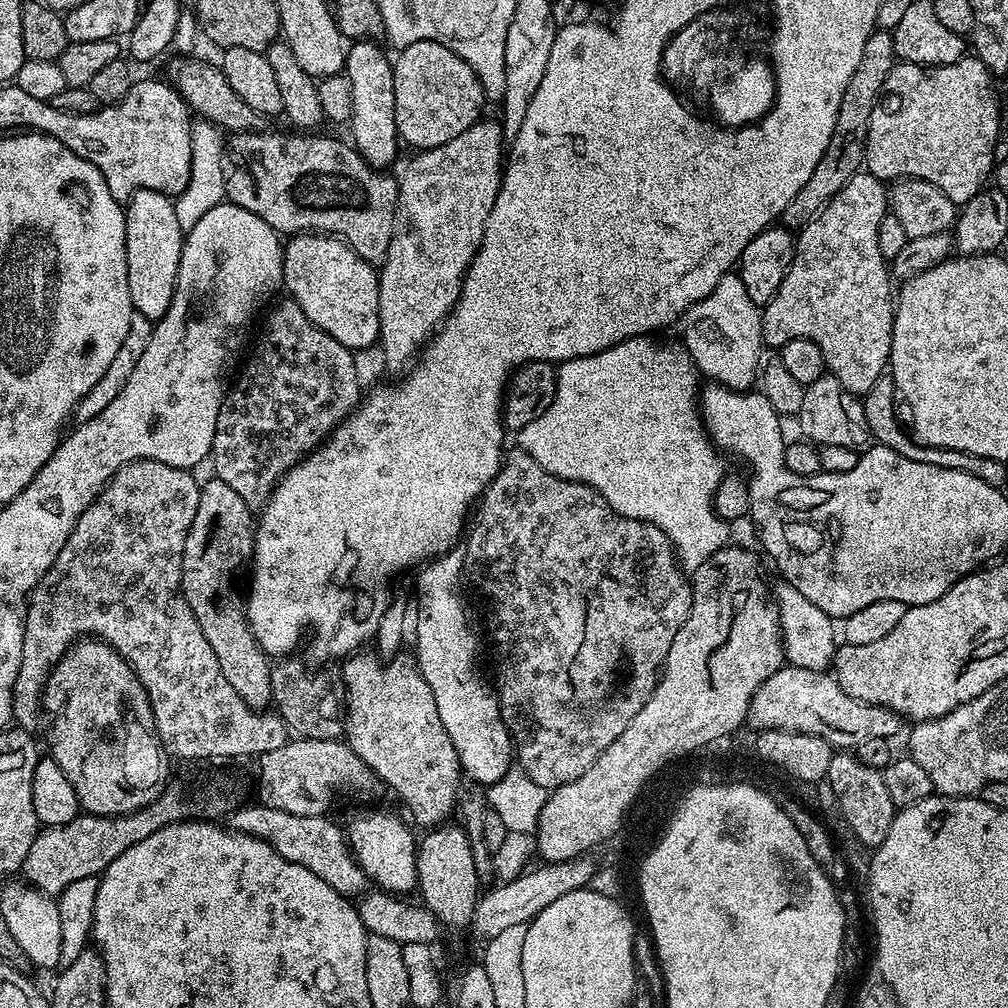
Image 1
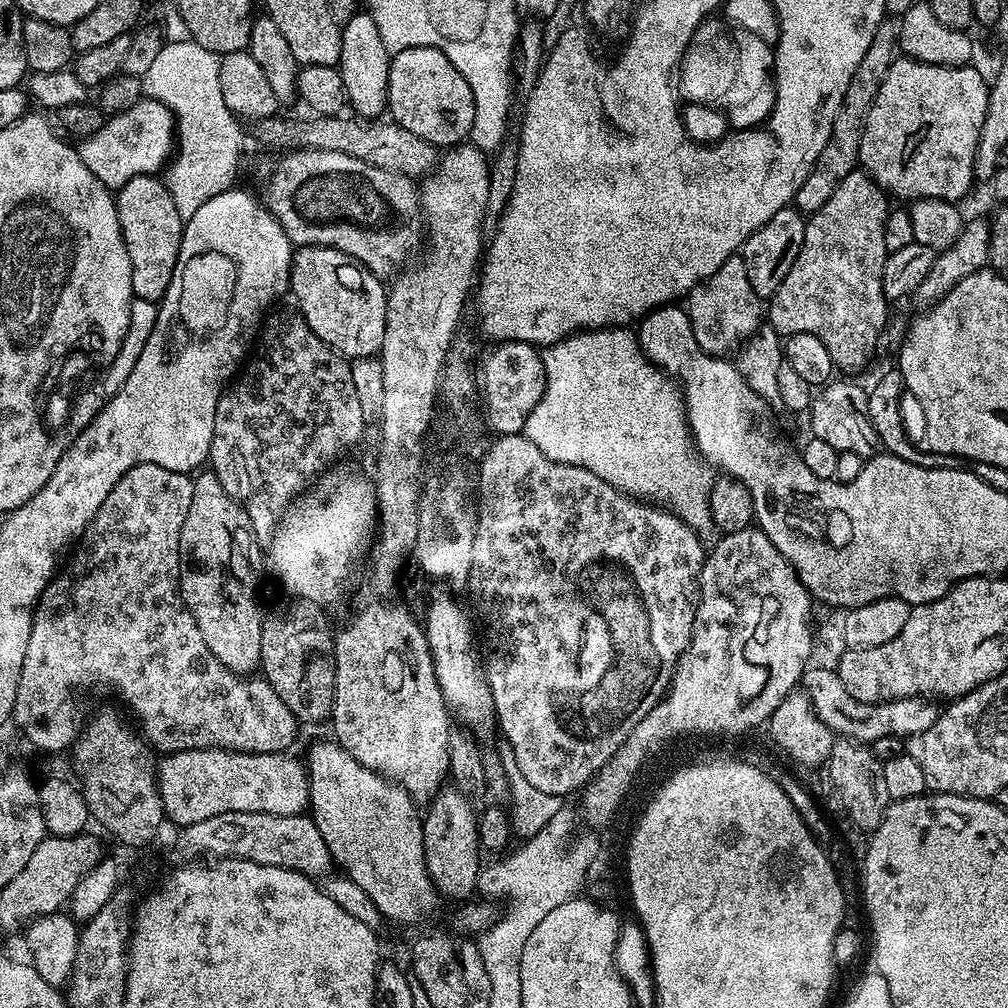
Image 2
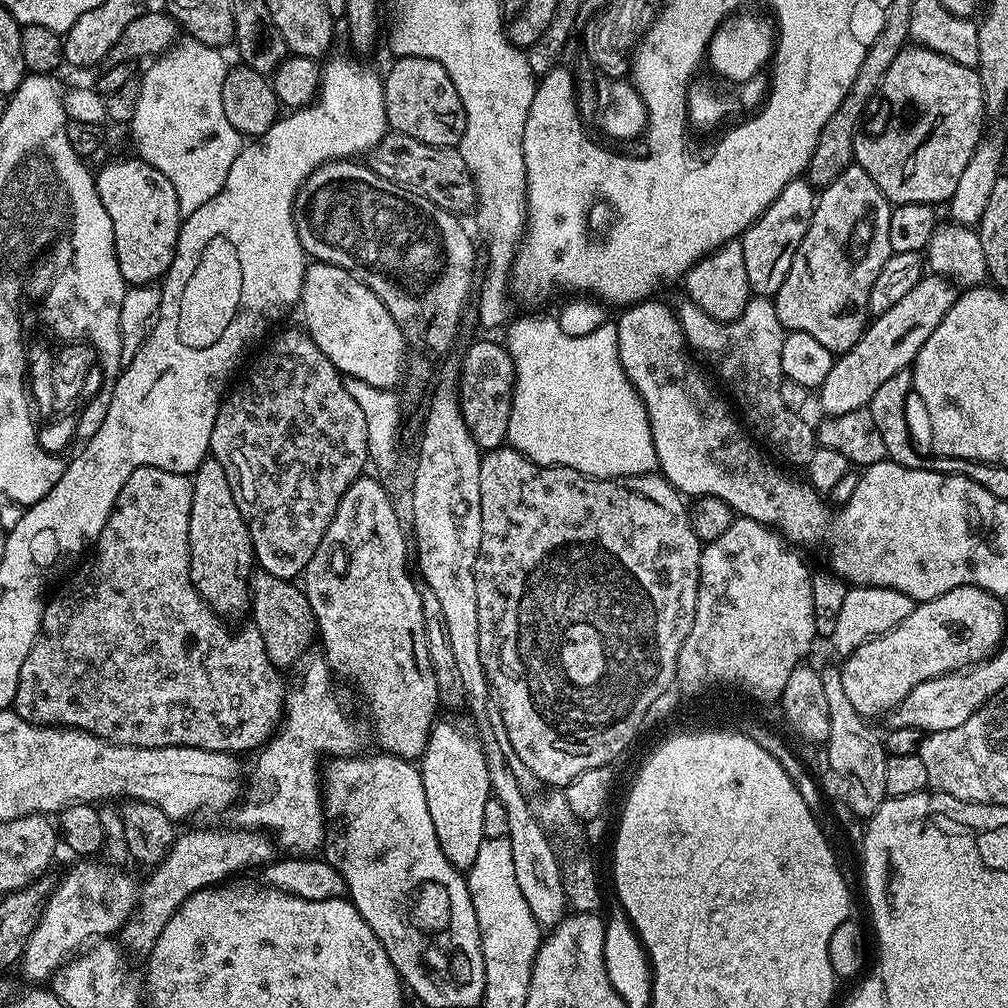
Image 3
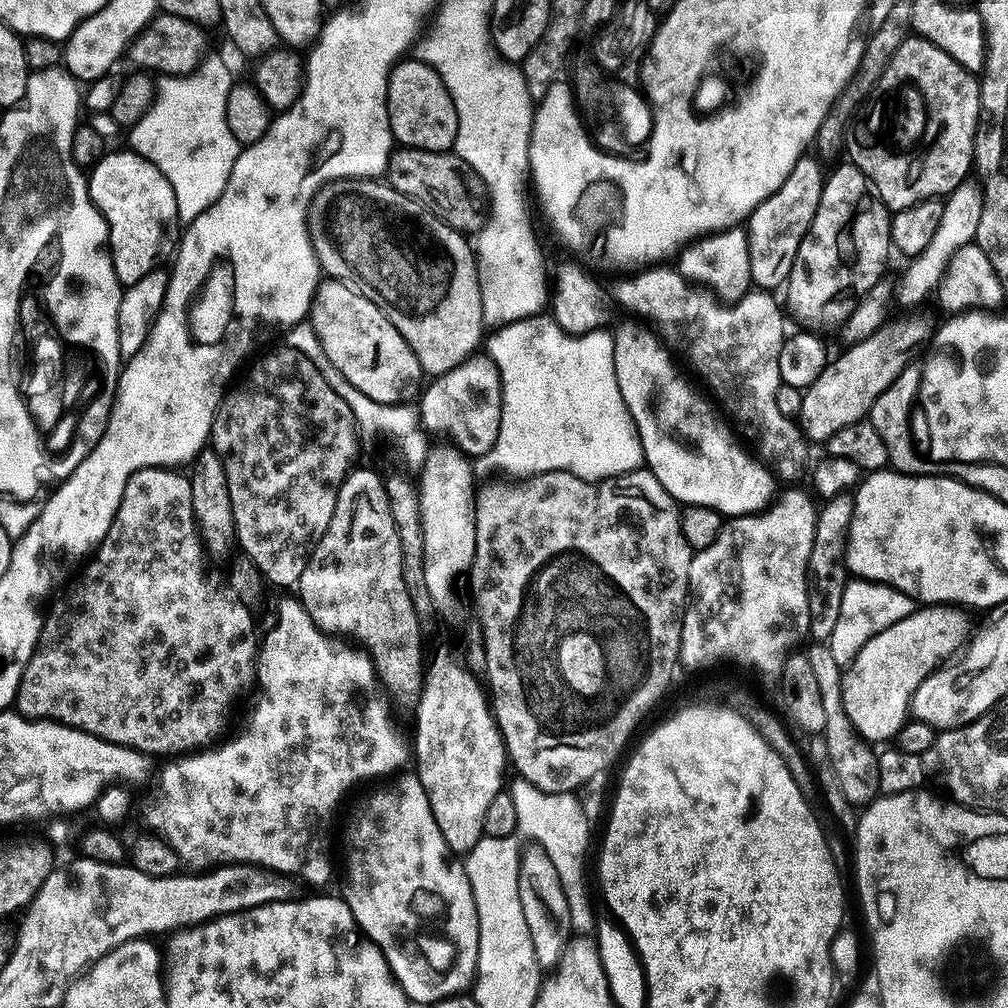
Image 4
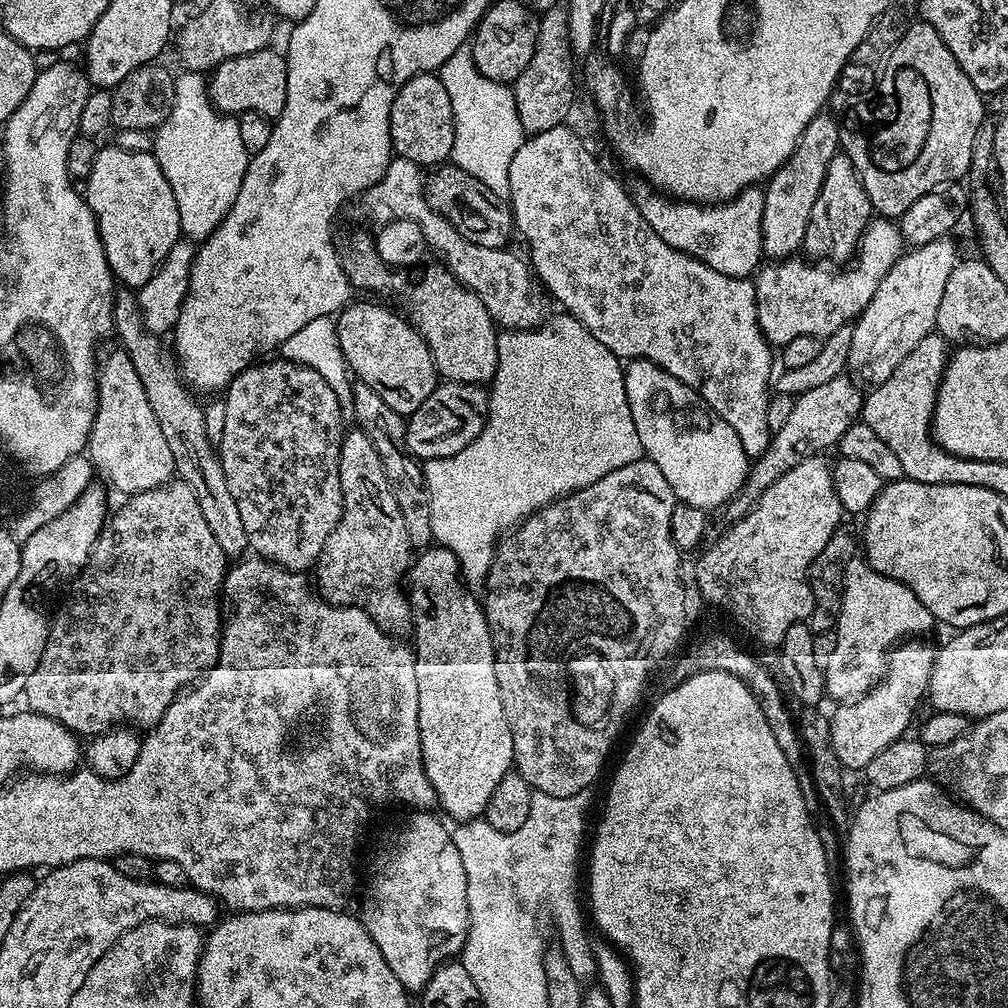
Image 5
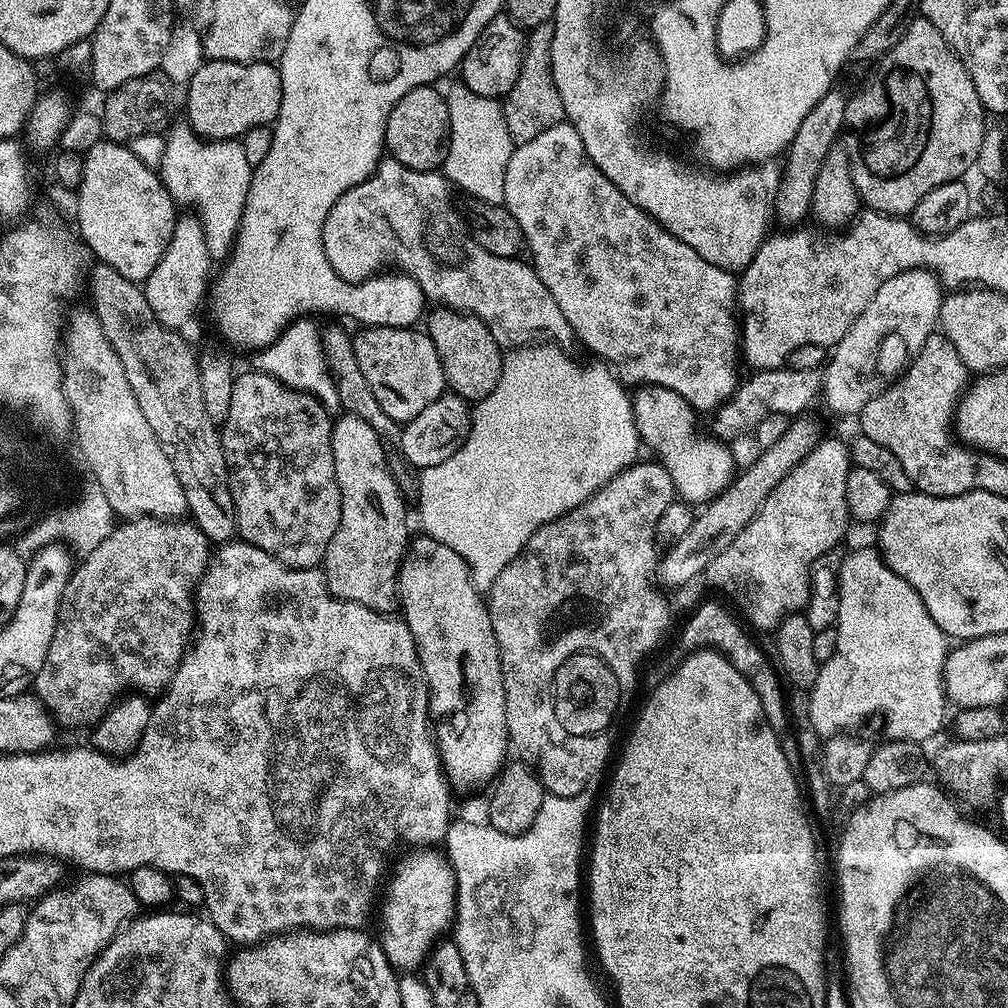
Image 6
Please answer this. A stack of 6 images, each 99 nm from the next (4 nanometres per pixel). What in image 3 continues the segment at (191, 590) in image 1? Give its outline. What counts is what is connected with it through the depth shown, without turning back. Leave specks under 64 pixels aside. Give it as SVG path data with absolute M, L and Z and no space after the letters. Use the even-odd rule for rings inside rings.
M211 458L205 460L191 473L192 505L190 506L190 530L188 545L190 546L190 582L198 590L198 594L207 602L212 611L221 618L240 616L249 611L248 577L254 569L252 543L246 522L234 502L234 494L230 490L230 478L226 478L226 470L222 470L222 462Z

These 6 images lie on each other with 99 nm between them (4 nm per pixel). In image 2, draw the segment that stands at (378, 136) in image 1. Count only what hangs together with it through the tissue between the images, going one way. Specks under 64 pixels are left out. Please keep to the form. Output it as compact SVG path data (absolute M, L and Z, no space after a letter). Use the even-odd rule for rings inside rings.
M357 10L350 22L341 27L340 37L342 54L338 69L344 83L347 103L356 111L353 113L357 117L368 122L375 121L385 115L388 106L388 83L392 65L392 56L386 50L386 42L382 42L382 34L378 34L378 22L374 22L371 12Z

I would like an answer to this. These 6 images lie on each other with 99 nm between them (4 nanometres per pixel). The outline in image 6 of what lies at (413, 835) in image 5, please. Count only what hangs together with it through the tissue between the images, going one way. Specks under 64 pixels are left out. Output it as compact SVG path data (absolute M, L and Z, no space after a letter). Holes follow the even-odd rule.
M422 850L418 856L412 857L396 874L396 877L392 881L389 879L386 884L386 891L382 896L382 904L384 900L384 940L382 939L382 947L386 958L393 965L395 969L398 970L416 970L423 965L428 953L431 951L432 944L435 943L435 940L443 935L444 931L449 931L450 925L453 923L455 914L456 914L456 875L452 872L452 866L448 863L447 859L443 855L440 856L436 853L436 850Z

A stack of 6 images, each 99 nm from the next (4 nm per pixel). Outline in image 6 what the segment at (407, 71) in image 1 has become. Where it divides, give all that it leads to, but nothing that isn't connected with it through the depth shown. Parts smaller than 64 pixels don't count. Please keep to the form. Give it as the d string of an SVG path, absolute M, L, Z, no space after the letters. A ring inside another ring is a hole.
M427 84L421 88L410 90L410 94L406 94L394 106L394 110L390 110L388 121L386 121L386 130L384 131L384 147L387 155L391 159L402 162L402 166L406 166L410 170L418 170L419 172L435 172L443 169L444 160L448 156L450 150L450 110L448 102L443 91L439 92L439 87Z

